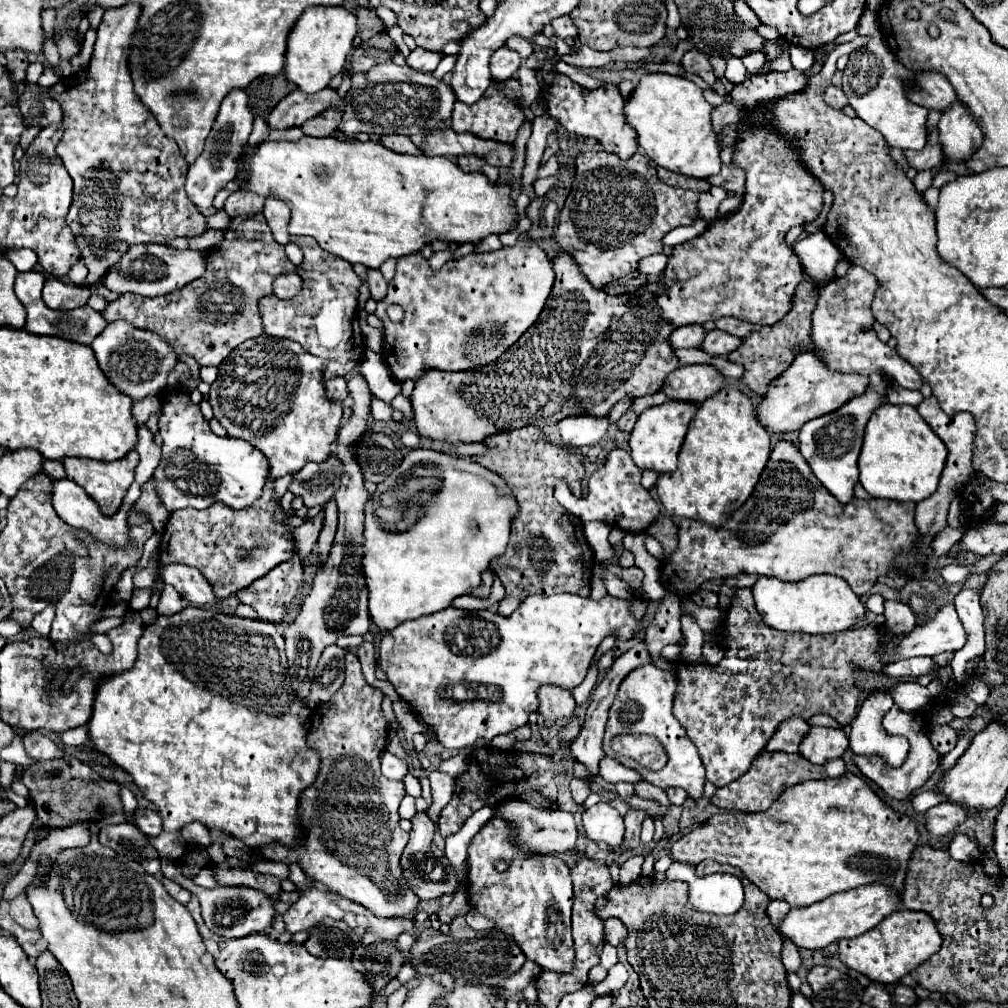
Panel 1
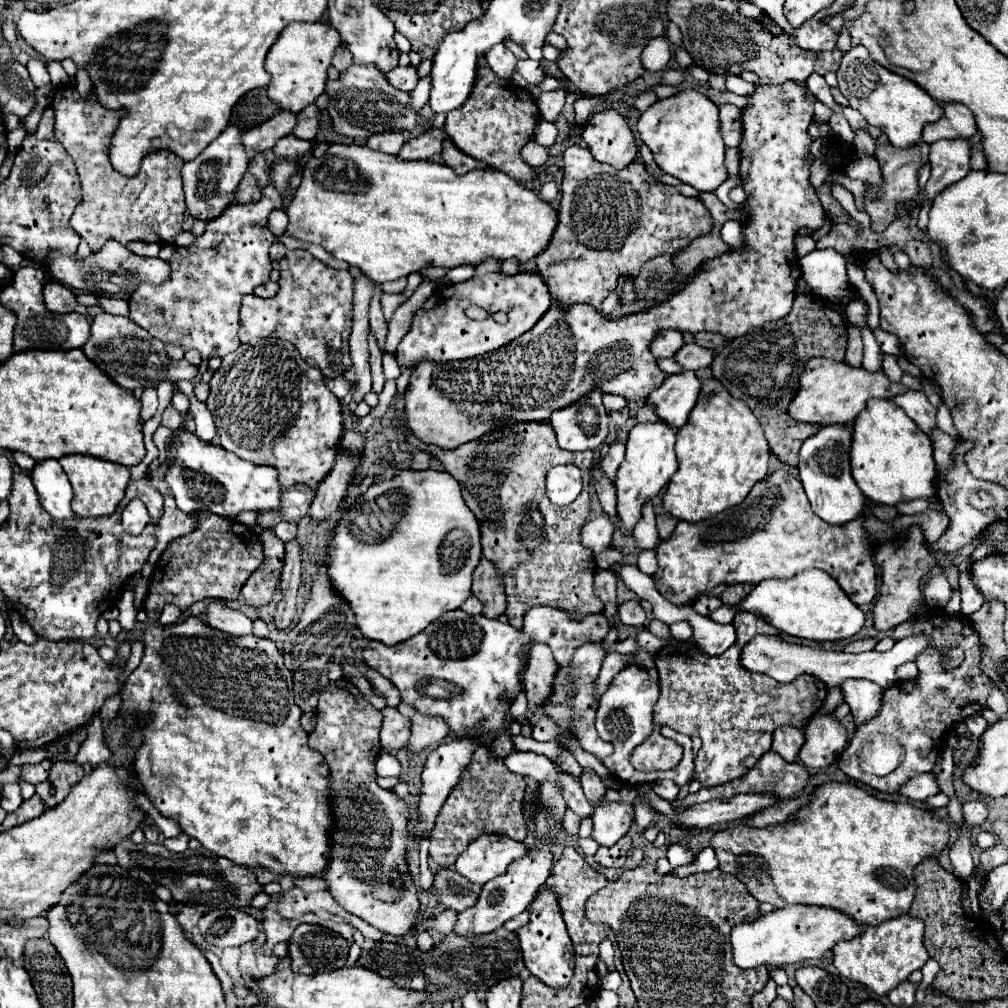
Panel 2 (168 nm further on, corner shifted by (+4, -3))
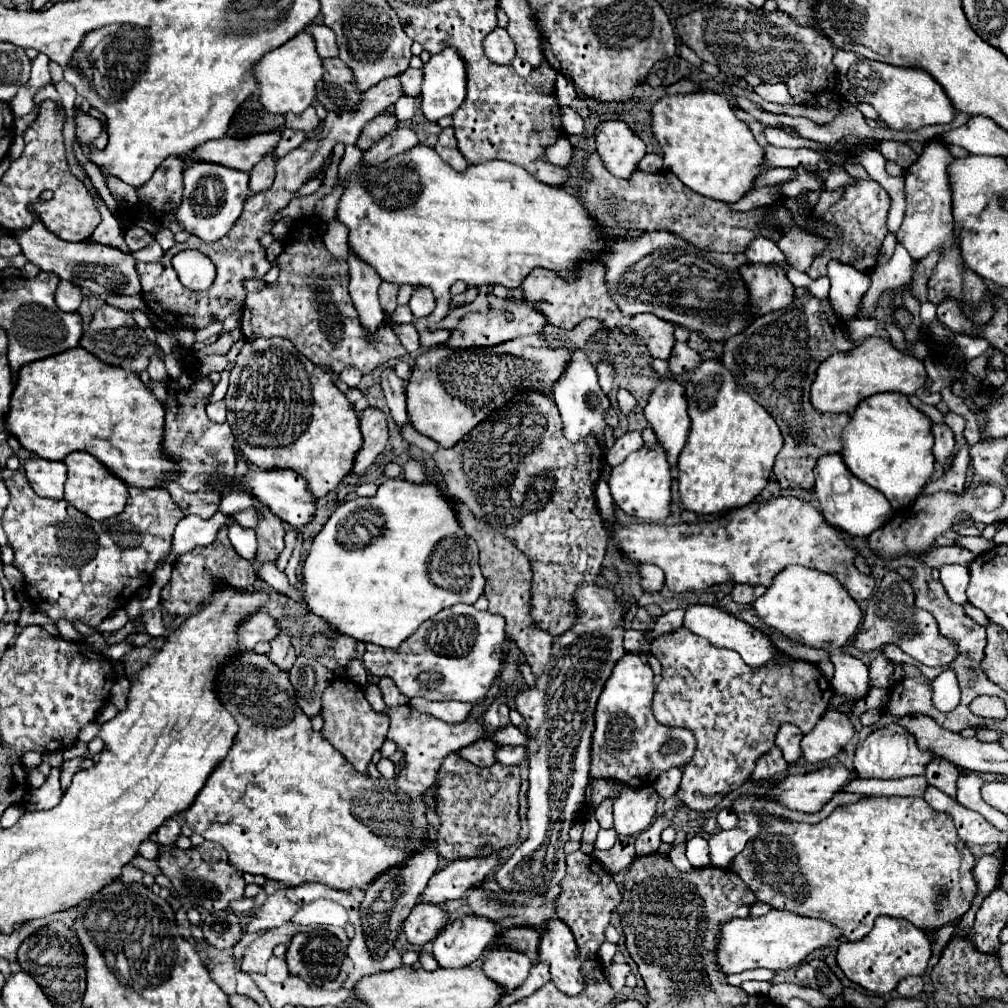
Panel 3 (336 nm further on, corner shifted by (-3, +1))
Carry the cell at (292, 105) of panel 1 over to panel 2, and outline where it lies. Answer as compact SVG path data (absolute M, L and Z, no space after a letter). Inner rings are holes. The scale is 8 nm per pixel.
M282 110L276 116L272 116L272 120L244 132L242 134L242 144L244 144L244 150L246 150L248 158L252 160L258 152L264 152L264 150L272 148L280 138L284 138L292 132L294 124L296 124L296 114Z

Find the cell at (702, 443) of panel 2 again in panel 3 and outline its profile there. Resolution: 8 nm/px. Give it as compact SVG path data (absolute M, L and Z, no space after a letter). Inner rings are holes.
M705 360L701 366L697 366L693 370L693 376L685 382L685 388L689 400L691 430L687 438L687 448L681 450L677 460L679 498L683 506L697 514L717 514L749 504L767 486L773 472L775 456L783 446L783 436L777 422L761 404L757 404L747 392L743 392L735 384L733 376L717 360Z

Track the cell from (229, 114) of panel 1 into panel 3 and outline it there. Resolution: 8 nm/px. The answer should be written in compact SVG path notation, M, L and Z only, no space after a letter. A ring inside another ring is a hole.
M191 160L185 168L185 190L183 190L183 202L177 210L177 222L199 236L201 240L217 240L229 232L229 228L235 224L235 220L241 216L243 202L249 196L249 174L225 168L221 164L209 164L209 162L197 162Z

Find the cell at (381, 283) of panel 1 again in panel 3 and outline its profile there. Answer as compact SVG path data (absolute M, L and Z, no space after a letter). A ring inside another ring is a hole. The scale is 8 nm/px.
M385 366L381 370L381 388L385 392L389 410L393 420L401 426L407 422L407 410L405 410L405 384L403 380L395 374L391 366Z

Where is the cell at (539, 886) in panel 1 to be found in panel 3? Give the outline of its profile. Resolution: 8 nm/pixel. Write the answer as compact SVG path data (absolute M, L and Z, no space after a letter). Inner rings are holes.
M551 918L539 940L539 960L549 964L551 982L565 992L575 996L583 990L581 960L575 936L567 924L559 918Z

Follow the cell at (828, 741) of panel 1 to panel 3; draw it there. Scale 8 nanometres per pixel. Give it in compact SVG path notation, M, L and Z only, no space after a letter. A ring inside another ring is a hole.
M829 708L819 724L803 736L801 750L807 762L823 762L839 754L847 742L853 738L855 730L845 712Z

